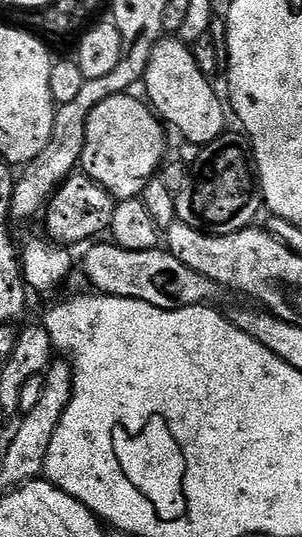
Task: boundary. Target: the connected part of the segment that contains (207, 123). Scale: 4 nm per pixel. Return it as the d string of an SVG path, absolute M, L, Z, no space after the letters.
M161 38L154 46L154 54L150 54L150 66L146 66L142 88L148 91L146 100L152 111L171 131L173 128L182 139L189 140L195 146L203 146L226 132L226 104L222 96L220 101L219 94L212 89L212 83L209 76L198 70L198 62L194 62L189 45L179 38Z

